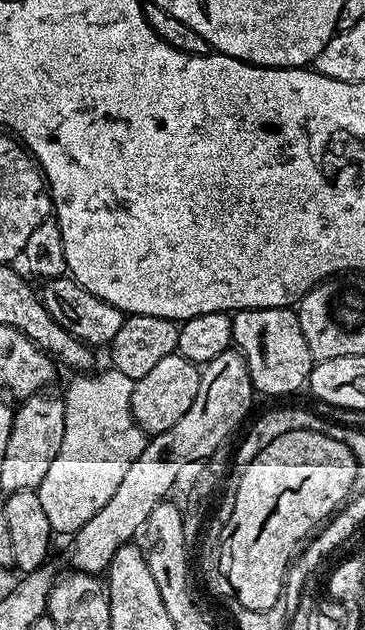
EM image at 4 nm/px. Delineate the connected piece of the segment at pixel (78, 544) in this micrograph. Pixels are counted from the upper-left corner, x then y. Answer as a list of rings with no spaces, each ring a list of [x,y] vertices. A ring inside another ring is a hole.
[[[230,350],[219,354],[210,364],[201,368],[201,385],[191,410],[171,426],[171,430],[156,433],[146,443],[139,458],[131,464],[115,494],[99,513],[83,524],[72,535],[69,546],[69,565],[79,572],[105,574],[111,558],[119,549],[130,543],[139,533],[151,510],[170,495],[173,483],[181,476],[181,471],[196,460],[205,460],[237,427],[249,412],[255,393],[247,362],[241,353]]]

